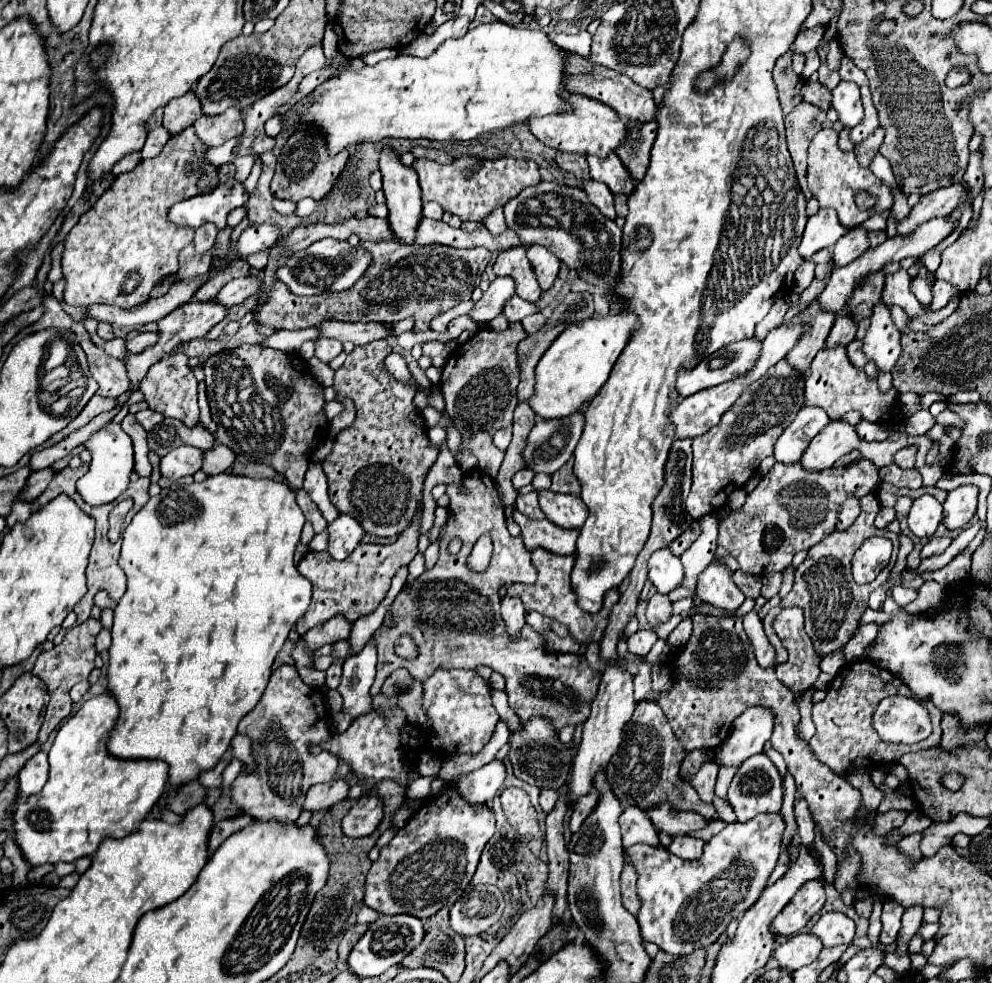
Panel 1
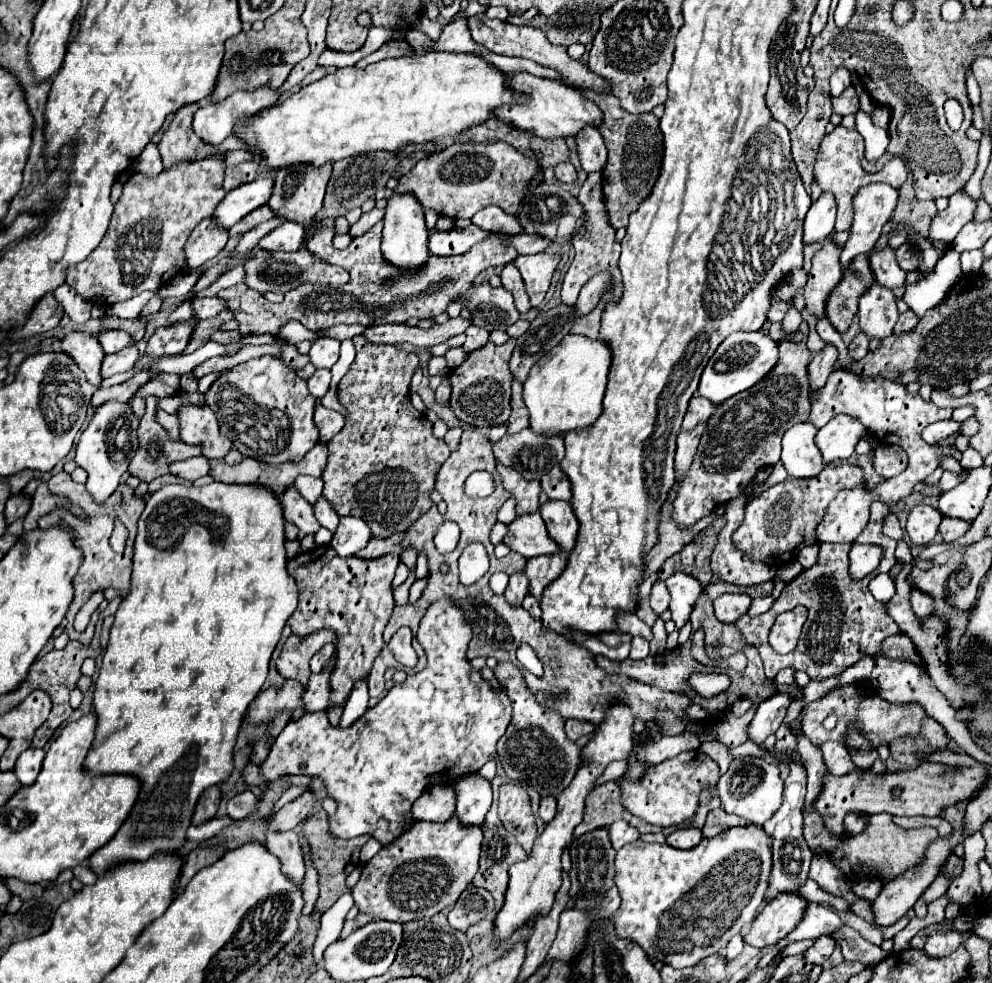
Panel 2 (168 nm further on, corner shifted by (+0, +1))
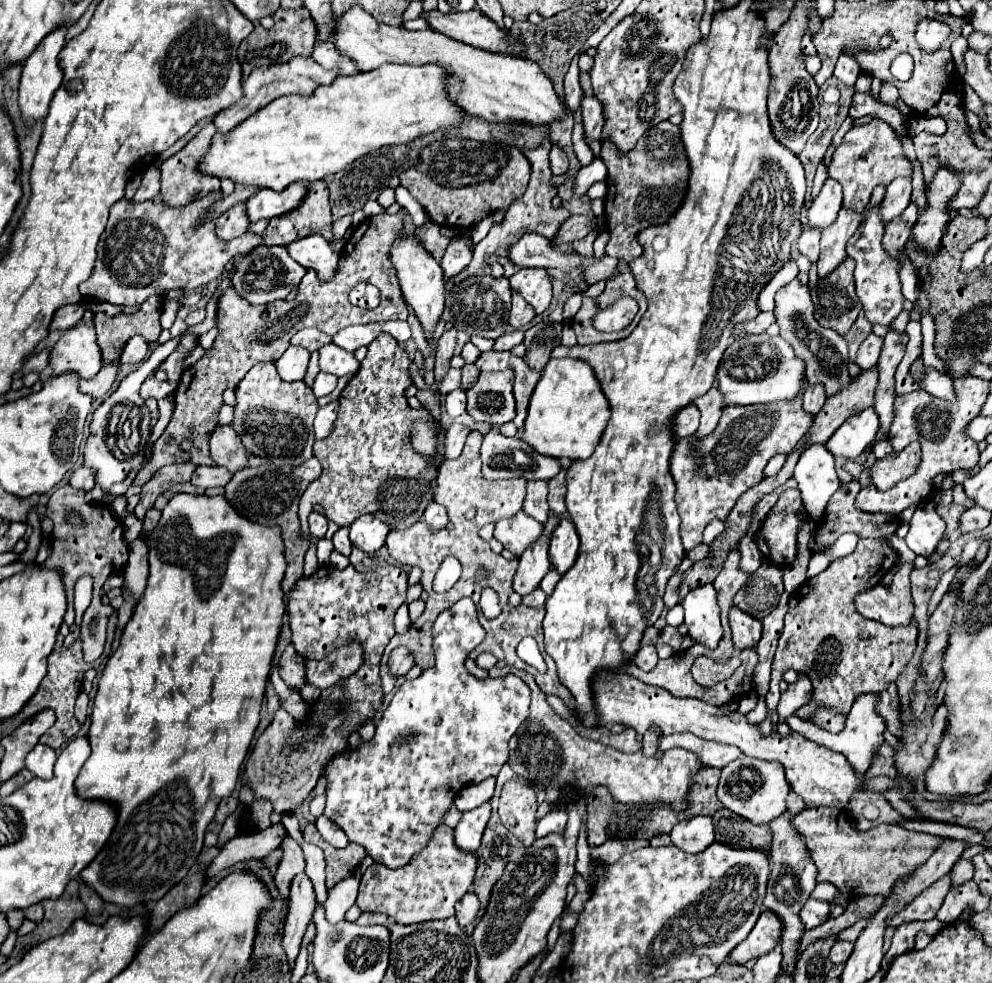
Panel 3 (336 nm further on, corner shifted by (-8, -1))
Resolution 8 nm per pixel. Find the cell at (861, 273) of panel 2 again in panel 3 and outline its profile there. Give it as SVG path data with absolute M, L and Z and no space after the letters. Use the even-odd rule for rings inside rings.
M845 258L837 270L825 278L819 278L811 288L811 300L815 308L813 314L817 316L817 322L841 336L849 332L861 310L861 302L855 294L853 268L853 258Z

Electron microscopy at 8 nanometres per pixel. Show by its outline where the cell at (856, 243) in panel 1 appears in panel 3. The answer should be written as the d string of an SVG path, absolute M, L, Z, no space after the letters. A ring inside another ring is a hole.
M895 178L887 186L887 194L881 202L881 216L887 224L889 220L901 216L901 212L907 208L911 198L911 178Z

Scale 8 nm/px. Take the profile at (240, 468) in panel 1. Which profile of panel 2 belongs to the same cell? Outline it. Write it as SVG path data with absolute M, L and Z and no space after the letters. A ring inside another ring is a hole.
M295 486L285 488L285 494L281 496L281 504L285 510L285 520L293 522L303 534L315 534L321 528L321 524L313 514L313 506L297 492Z

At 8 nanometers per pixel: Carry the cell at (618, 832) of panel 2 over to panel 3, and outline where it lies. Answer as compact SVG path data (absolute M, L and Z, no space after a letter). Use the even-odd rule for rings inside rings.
M609 840L609 842L591 850L591 860L609 866L609 864L617 862L625 852L639 850L645 846L649 846L647 840Z

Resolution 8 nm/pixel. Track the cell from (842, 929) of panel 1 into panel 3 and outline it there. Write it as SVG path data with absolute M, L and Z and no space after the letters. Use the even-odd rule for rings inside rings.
M809 898L805 902L805 906L801 908L801 920L805 924L805 930L811 930L811 928L823 924L827 920L827 914L829 914L829 904L827 902Z

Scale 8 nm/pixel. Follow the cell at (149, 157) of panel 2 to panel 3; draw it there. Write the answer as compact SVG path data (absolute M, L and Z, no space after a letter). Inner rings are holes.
M151 166L143 174L143 182L129 202L145 202L145 200L155 198L157 194L159 194L159 170L155 166Z

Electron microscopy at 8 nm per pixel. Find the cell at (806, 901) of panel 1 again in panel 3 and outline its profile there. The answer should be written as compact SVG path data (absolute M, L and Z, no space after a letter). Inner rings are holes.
M765 910L757 920L757 926L751 930L749 938L745 938L731 954L729 964L745 964L751 958L759 958L765 952L771 952L781 942L781 920Z

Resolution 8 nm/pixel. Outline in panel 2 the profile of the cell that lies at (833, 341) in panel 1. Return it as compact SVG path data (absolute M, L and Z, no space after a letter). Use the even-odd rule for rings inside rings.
M825 344L825 348L821 352L813 354L813 360L809 364L809 382L811 382L811 390L819 388L821 384L825 384L827 376L833 370L833 364L837 360L837 348L833 344Z

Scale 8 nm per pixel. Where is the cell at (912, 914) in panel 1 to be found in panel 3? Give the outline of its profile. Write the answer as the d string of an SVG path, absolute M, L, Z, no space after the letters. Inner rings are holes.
M959 860L951 870L951 884L959 886L963 882L969 882L973 878L973 872L975 872L975 868L973 868L971 860Z

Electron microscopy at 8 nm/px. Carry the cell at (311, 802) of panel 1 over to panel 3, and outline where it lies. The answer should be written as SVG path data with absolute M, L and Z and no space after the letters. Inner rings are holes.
M273 824L271 828L257 830L255 834L241 834L241 836L231 838L221 848L219 856L207 868L205 878L213 878L221 870L235 866L237 862L245 862L245 860L253 860L253 858L265 858L275 848L279 848L283 834L285 834L285 826Z

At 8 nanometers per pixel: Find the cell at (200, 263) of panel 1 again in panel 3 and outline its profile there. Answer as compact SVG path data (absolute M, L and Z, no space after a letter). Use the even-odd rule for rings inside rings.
M235 204L223 216L219 216L215 224L217 224L217 236L221 240L233 240L233 238L245 234L249 230L251 222L247 218L245 204Z

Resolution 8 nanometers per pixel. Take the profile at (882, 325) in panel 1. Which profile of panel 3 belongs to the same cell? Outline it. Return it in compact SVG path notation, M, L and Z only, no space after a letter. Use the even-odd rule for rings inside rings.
M875 206L867 212L867 216L859 224L857 232L849 238L845 250L847 250L847 256L851 256L855 260L857 296L863 302L867 320L871 324L889 326L903 308L903 294L901 294L901 282L899 282L899 262L893 262L893 258L889 258L889 254L885 254L881 238L883 238L883 220L879 214L879 206Z

